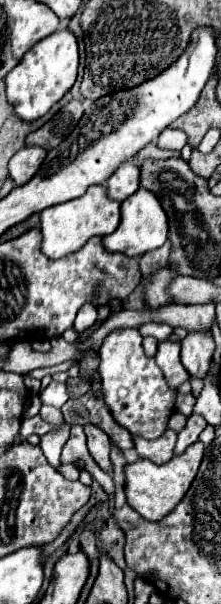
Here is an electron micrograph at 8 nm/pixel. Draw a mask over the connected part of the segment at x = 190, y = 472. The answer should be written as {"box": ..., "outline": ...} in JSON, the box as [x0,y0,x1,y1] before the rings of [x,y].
{"box":[125,441,203,521],"outline":[[[197,441],[193,443],[183,455],[173,457],[169,463],[165,465],[155,465],[147,459],[139,459],[131,465],[125,467],[125,493],[127,493],[127,503],[147,521],[161,521],[167,513],[171,513],[175,509],[175,505],[185,497],[191,481],[197,475],[199,463],[203,459],[203,443]]]}

